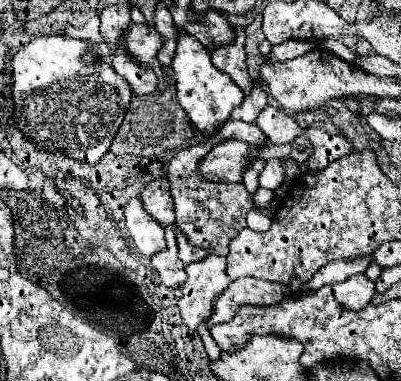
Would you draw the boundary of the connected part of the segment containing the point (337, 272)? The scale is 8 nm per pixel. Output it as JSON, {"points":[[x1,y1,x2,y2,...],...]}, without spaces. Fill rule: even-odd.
{"points":[[370,255,362,257,362,259,350,259,350,261,334,261,334,263,326,263,326,267,322,267,300,291,308,293,308,291,316,291,324,285,334,285,336,281,344,281,350,275,356,273,364,273,366,267,370,265]]}

